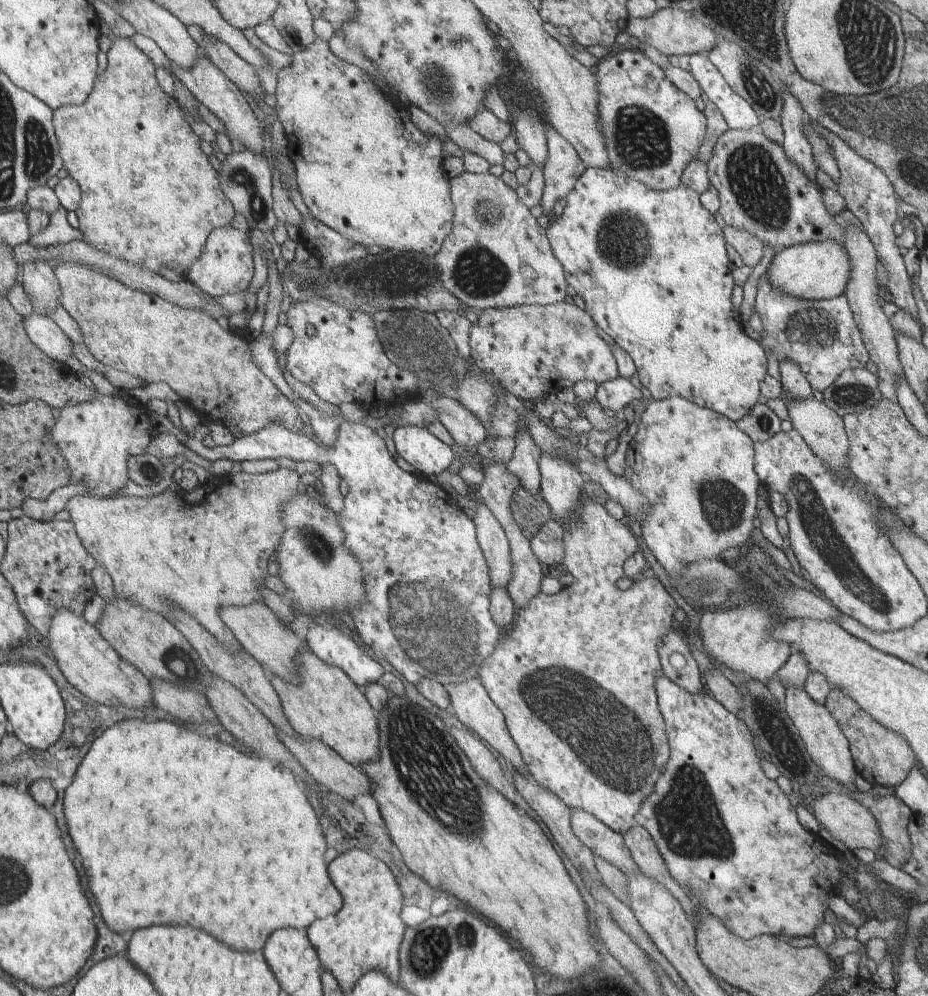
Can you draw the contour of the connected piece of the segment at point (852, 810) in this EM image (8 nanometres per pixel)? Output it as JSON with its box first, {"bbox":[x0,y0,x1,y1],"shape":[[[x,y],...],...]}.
{"bbox":[811,793,884,851],"shape":[[[827,793],[816,797],[811,804],[812,815],[818,820],[821,828],[824,828],[833,838],[846,845],[851,851],[854,848],[880,848],[884,844],[882,834],[878,830],[876,818],[859,801],[853,800],[848,794]]]}

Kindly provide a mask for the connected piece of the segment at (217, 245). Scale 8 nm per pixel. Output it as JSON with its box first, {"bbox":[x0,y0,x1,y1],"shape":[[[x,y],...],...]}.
{"bbox":[185,225,255,298],"shape":[[[232,225],[221,226],[209,236],[205,250],[202,251],[197,262],[188,268],[185,279],[190,280],[206,295],[214,298],[245,292],[255,273],[253,250],[247,232],[242,232]]]}

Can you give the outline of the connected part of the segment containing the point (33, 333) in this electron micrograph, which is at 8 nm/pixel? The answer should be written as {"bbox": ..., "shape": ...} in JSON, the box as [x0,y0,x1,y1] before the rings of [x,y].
{"bbox":[25,312,74,363],"shape":[[[33,312],[26,318],[25,326],[34,344],[55,361],[64,363],[69,356],[74,356],[73,342],[50,317]]]}

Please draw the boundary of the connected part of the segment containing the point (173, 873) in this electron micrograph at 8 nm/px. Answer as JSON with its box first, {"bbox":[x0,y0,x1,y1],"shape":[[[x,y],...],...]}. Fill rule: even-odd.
{"bbox":[64,716,344,952],"shape":[[[151,716],[149,720],[127,719],[106,727],[94,740],[86,760],[78,767],[74,782],[69,784],[64,795],[64,814],[70,830],[70,838],[80,854],[82,866],[86,870],[88,888],[100,904],[100,912],[108,924],[108,930],[124,934],[126,930],[138,930],[154,924],[190,924],[202,928],[218,940],[224,940],[236,950],[260,952],[274,931],[283,928],[307,929],[317,920],[334,916],[344,906],[344,897],[329,875],[329,866],[324,862],[326,838],[324,838],[322,821],[316,816],[314,806],[308,800],[307,789],[296,782],[296,776],[277,762],[261,755],[252,756],[238,750],[232,743],[221,741],[218,736],[208,738],[204,733],[192,732],[184,728],[182,722],[170,722],[163,716]],[[106,790],[104,802],[96,802],[100,792]],[[82,796],[84,796],[84,814],[82,816]],[[98,814],[98,816],[96,816]],[[102,814],[102,816],[100,816]]]}

